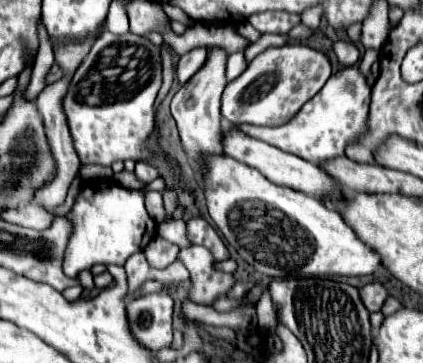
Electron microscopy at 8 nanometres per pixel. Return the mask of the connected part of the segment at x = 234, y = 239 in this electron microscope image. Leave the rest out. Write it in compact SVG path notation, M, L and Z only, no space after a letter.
M211 156L211 168L205 176L205 198L209 214L217 228L237 254L251 264L257 272L271 278L299 278L299 276L367 276L381 266L381 256L369 248L345 222L341 212L327 208L321 200L309 194L277 186L267 180L259 170L237 162L231 156Z

